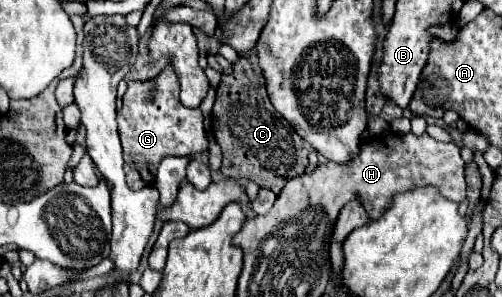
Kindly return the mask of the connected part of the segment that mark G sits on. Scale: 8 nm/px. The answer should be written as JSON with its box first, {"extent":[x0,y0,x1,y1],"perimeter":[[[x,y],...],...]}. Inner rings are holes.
{"extent":[117,65,207,189],"perimeter":[[[167,65],[157,77],[153,77],[153,87],[147,87],[147,83],[143,83],[143,81],[129,81],[127,93],[123,95],[123,107],[117,111],[117,131],[119,131],[121,145],[123,145],[127,185],[131,185],[131,189],[143,189],[143,185],[153,185],[155,169],[163,157],[167,157],[167,155],[197,155],[197,153],[207,151],[203,113],[199,109],[181,105],[179,77],[171,69],[171,65]]]}

